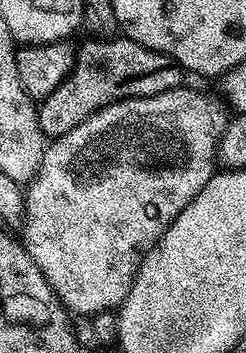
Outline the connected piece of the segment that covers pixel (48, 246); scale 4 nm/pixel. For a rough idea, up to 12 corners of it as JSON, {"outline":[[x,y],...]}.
{"outline":[[120,100],[47,145],[20,241],[71,315],[117,311],[214,177],[228,114]]}

